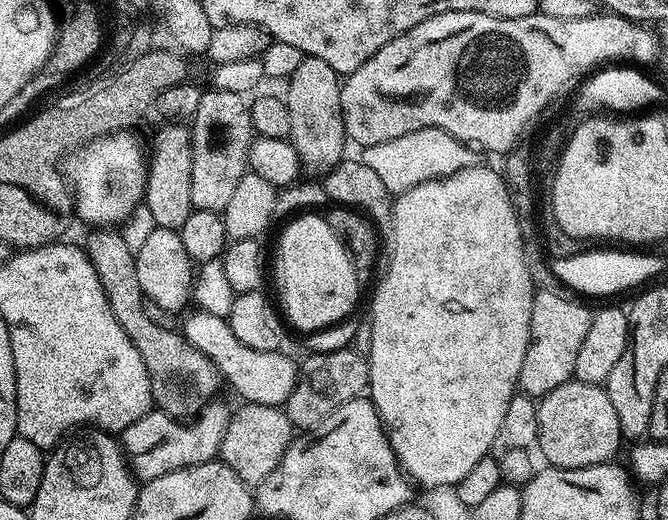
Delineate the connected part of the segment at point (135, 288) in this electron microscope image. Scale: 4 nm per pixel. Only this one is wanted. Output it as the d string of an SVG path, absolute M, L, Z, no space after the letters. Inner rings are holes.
M96 230L86 243L86 251L94 270L98 274L98 282L102 282L102 290L106 294L106 302L110 302L110 310L114 310L114 318L118 318L118 326L126 330L126 338L134 342L138 354L142 354L142 362L146 365L146 374L150 374L150 390L152 391L152 403L159 411L165 412L173 418L196 418L200 412L216 396L216 391L222 388L220 371L202 354L202 350L194 347L179 331L171 332L160 324L155 324L148 317L145 301L135 274L136 253L126 246L123 235L116 230Z

